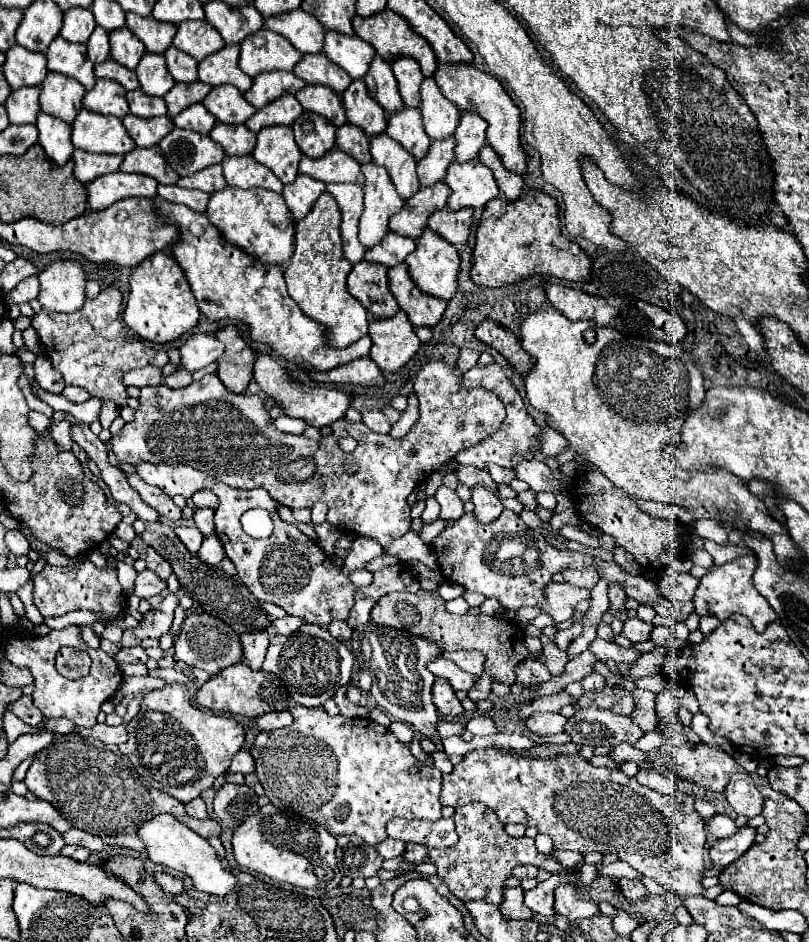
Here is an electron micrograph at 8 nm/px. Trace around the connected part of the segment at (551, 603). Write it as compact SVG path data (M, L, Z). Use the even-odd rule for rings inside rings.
M550 582L542 592L544 592L544 598L546 598L546 600L542 600L538 606L540 606L542 612L550 614L556 622L564 622L564 620L572 618L574 606L576 606L580 600L590 598L590 592L588 592L588 590L570 586L570 584L566 584L566 582L562 582L562 584Z

